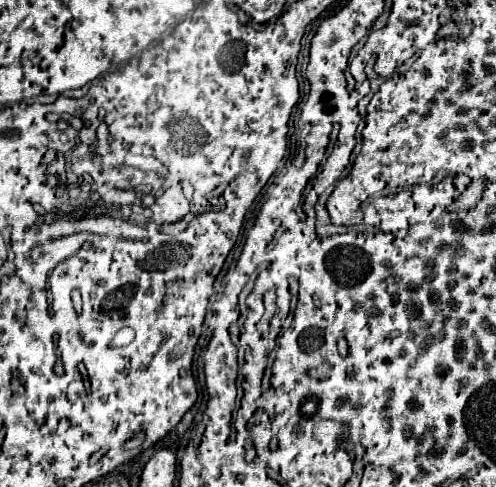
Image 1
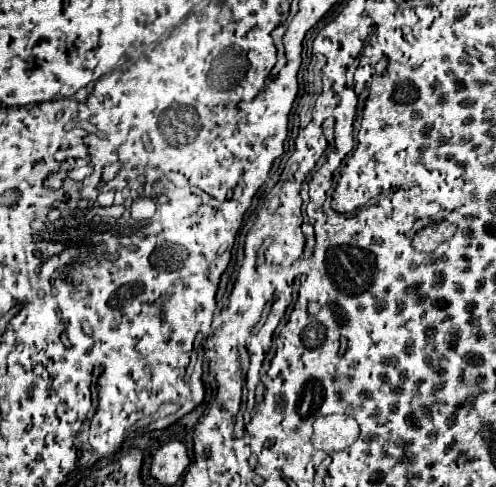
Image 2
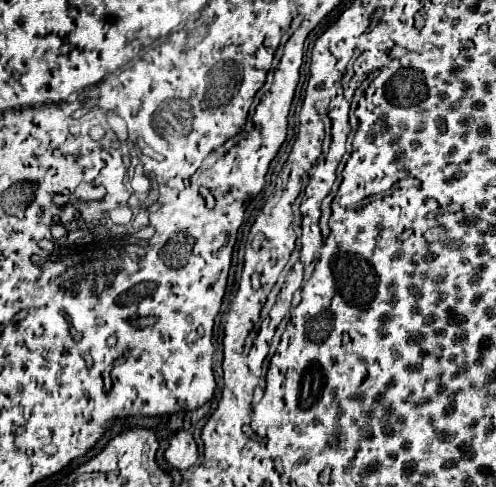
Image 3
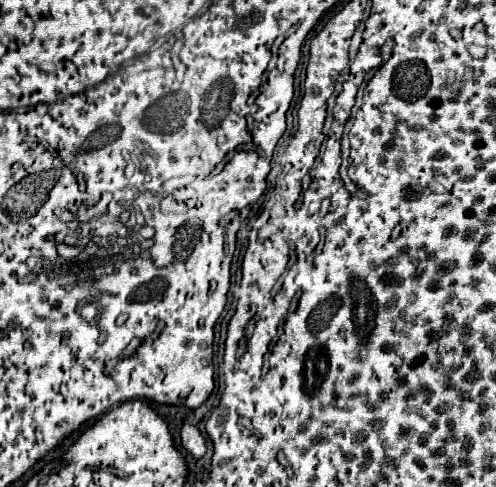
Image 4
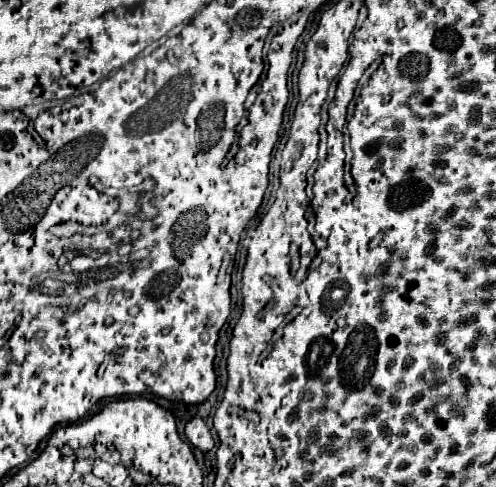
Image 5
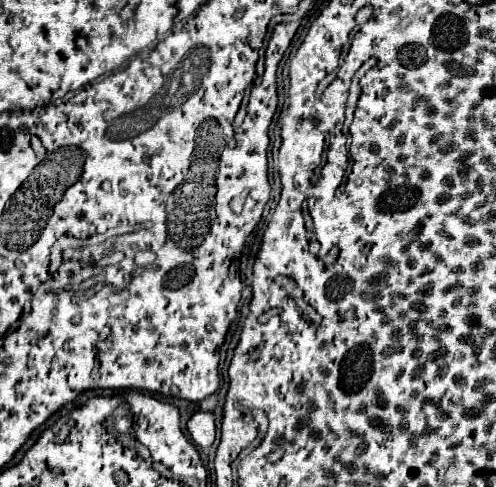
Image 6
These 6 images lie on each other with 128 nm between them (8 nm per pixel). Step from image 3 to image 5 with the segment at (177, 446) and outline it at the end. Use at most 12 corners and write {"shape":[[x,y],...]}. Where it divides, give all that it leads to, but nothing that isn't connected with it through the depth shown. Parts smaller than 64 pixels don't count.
{"shape":[[192,418],[184,434],[194,448],[214,448],[212,434],[202,418]]}

